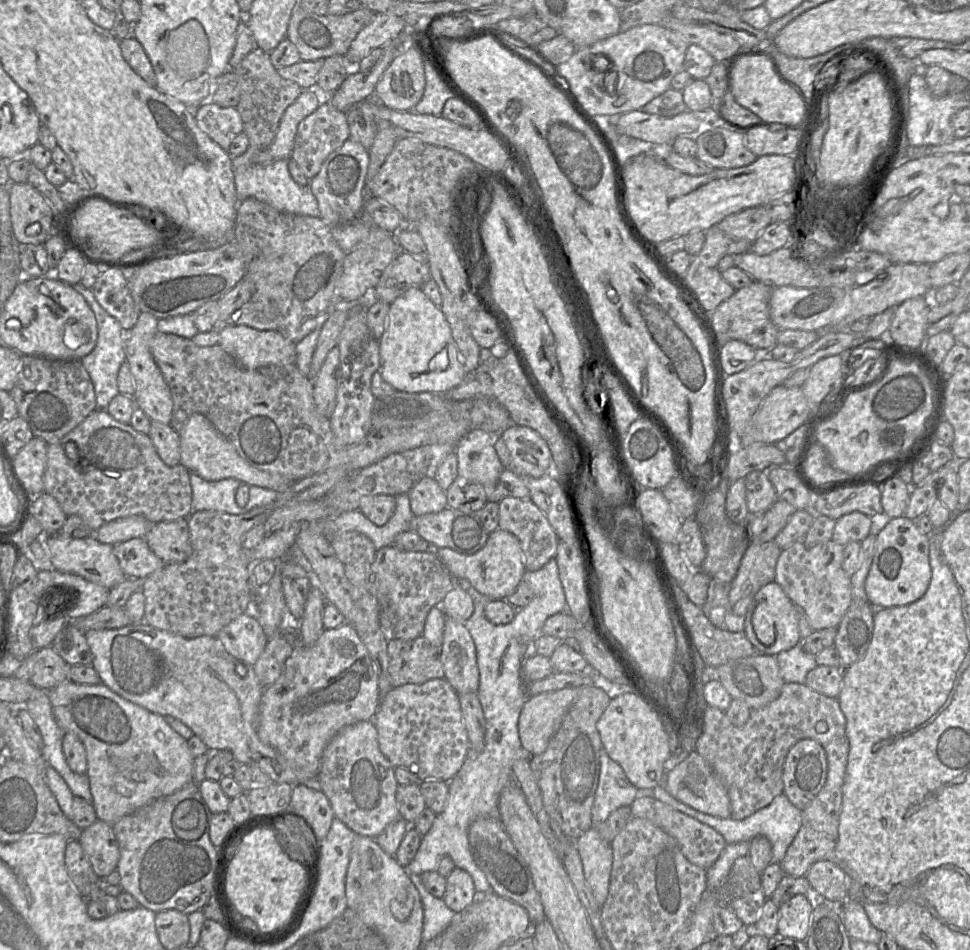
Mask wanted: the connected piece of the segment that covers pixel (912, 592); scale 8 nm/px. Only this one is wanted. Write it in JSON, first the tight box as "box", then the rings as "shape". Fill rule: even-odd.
{"box":[865,517,931,609],"shape":[[[905,517],[891,519],[878,533],[873,562],[865,581],[865,591],[874,609],[911,604],[926,592],[931,580],[929,537]]]}

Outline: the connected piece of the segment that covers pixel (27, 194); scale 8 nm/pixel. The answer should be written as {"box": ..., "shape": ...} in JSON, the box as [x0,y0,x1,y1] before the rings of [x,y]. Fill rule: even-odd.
{"box":[10,182,53,245],"shape":[[[28,182],[10,183],[10,218],[20,244],[41,245],[53,234],[52,210]]]}

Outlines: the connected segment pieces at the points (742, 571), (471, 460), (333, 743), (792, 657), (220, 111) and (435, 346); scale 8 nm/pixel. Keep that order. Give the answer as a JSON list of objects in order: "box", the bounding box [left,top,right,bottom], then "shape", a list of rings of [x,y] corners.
[{"box":[729,540,782,616],"shape":[[[773,540],[750,543],[730,584],[729,603],[734,614],[745,616],[756,593],[775,580],[781,552],[782,549]]]},{"box":[456,429,504,502],"shape":[[[472,429],[456,444],[458,477],[481,484],[489,502],[503,498],[498,494],[497,482],[504,467],[494,446],[494,435]]]},{"box":[316,720,400,838],"shape":[[[373,720],[359,721],[342,728],[325,747],[316,786],[329,800],[336,818],[356,835],[375,838],[400,817],[395,768],[379,748]]]},{"box":[777,643,818,683],"shape":[[[801,643],[777,654],[781,677],[785,683],[806,683],[807,674],[818,664],[816,657],[804,651]]]},{"box":[194,100,243,151],"shape":[[[208,100],[195,109],[194,116],[198,127],[225,151],[229,150],[234,138],[243,132],[243,122],[235,107],[221,107]]]},{"box":[378,286,467,394],"shape":[[[420,286],[409,288],[390,304],[387,326],[379,339],[379,353],[381,365],[378,371],[397,391],[444,394],[458,386],[467,374],[443,312],[425,295]]]}]

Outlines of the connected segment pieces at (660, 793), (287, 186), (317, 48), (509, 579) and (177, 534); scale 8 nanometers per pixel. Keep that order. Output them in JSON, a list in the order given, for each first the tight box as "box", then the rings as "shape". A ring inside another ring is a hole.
[{"box":[637,752,802,864],"shape":[[[682,752],[679,755],[672,754],[670,758],[668,758],[663,767],[663,775],[660,780],[660,783],[654,787],[653,789],[638,789],[637,797],[640,796],[649,796],[653,797],[672,808],[704,823],[713,829],[715,829],[718,833],[720,833],[725,839],[727,844],[734,844],[738,842],[750,842],[756,836],[764,836],[768,839],[772,846],[772,863],[780,864],[780,862],[785,857],[788,847],[794,840],[796,834],[798,833],[800,827],[802,826],[802,811],[800,811],[796,806],[794,806],[788,797],[782,793],[776,796],[771,803],[756,811],[749,817],[742,820],[734,820],[731,818],[718,818],[715,816],[711,816],[705,813],[702,813],[682,802],[674,798],[670,795],[666,790],[666,781],[668,778],[668,773],[681,761],[683,761],[689,753]]]},{"box":[232,146,320,218],"shape":[[[249,146],[244,154],[232,157],[236,197],[239,202],[255,198],[282,213],[320,218],[317,199],[309,186],[300,186],[292,179],[288,160],[278,160],[267,166],[258,166],[252,163],[253,154],[254,150]]]},{"box":[286,5,375,61],"shape":[[[298,5],[291,14],[286,38],[296,46],[302,61],[345,56],[357,34],[373,20],[375,14],[362,7],[343,15],[317,15],[303,10]]]},{"box":[437,528,526,600],"shape":[[[500,528],[489,534],[484,547],[475,554],[465,555],[449,548],[439,548],[437,556],[455,580],[467,579],[471,583],[473,593],[480,594],[488,600],[504,600],[515,591],[526,572],[518,538]]]},{"box":[144,518,192,564],"shape":[[[187,518],[155,523],[144,539],[165,564],[185,562],[192,554]]]}]

